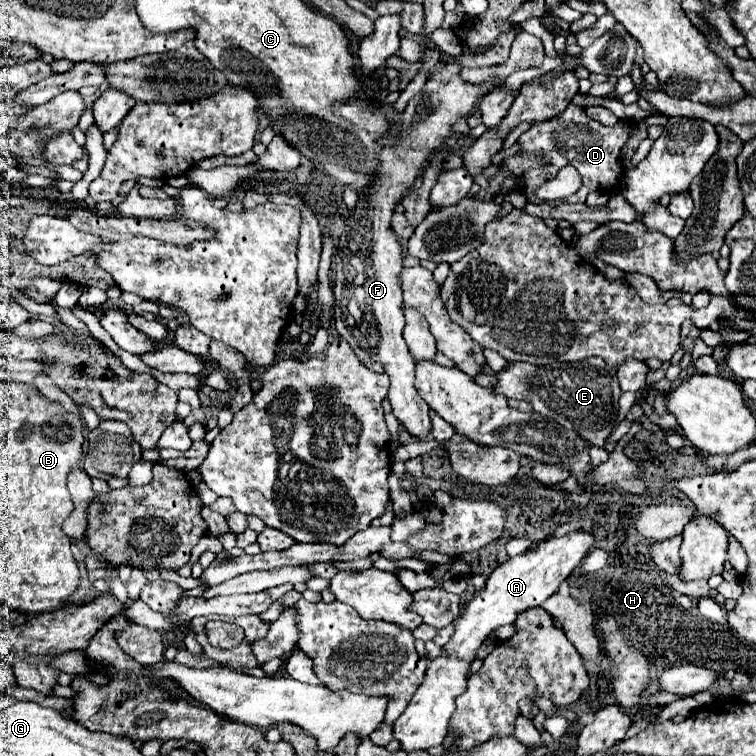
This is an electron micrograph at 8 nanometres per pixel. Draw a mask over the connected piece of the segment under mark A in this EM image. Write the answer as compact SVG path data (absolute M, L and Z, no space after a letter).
M571 530L563 536L547 536L535 542L535 548L523 554L511 556L507 562L499 564L487 578L485 590L479 590L467 604L465 612L455 622L455 632L451 640L443 646L443 652L433 660L425 672L423 684L413 694L405 712L393 724L393 738L399 740L405 752L423 752L431 746L443 744L449 728L447 722L455 710L455 698L465 690L469 662L475 658L477 648L483 640L503 624L511 624L515 616L527 608L541 606L551 594L557 592L563 580L567 580L573 570L577 570L583 558L595 544L595 534L587 530Z

